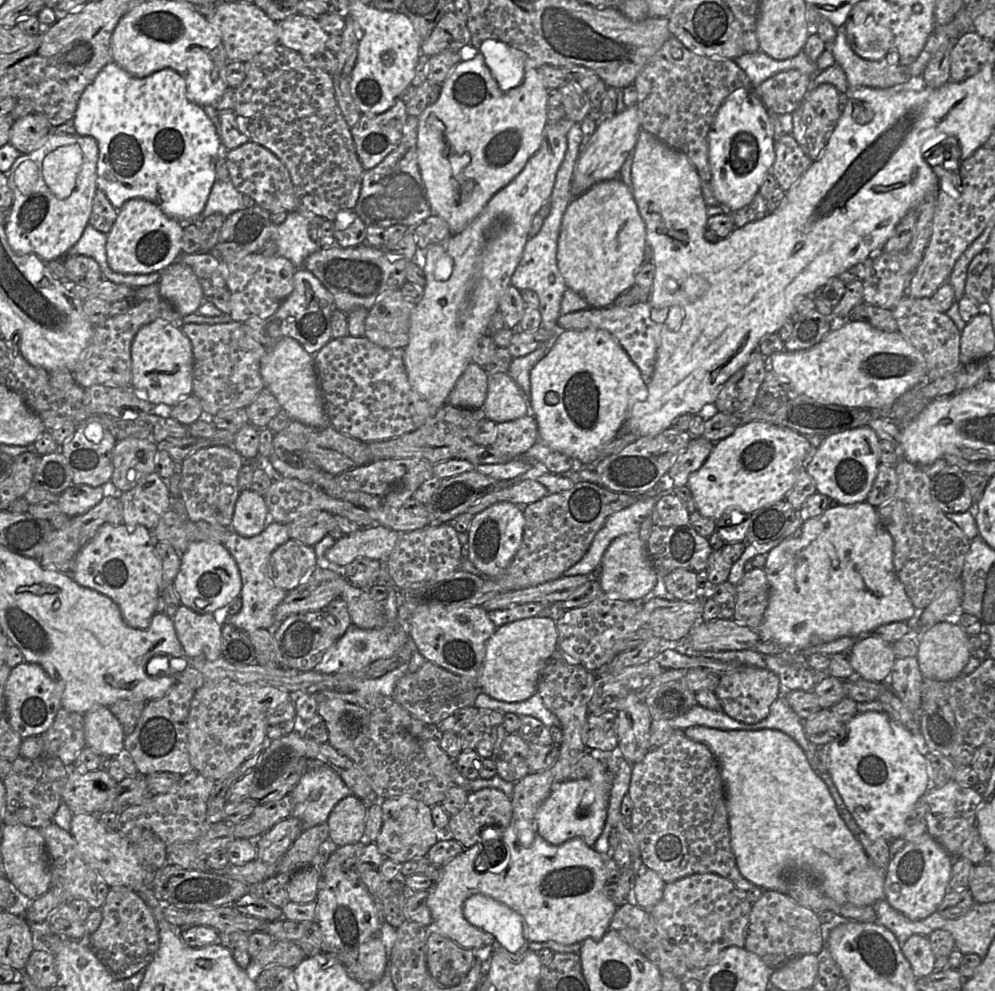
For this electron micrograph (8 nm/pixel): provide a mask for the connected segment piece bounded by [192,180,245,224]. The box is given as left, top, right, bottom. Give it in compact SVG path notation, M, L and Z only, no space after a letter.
M216 180L209 193L204 210L192 222L201 223L212 214L228 217L232 213L245 209L242 194L238 192L231 181Z

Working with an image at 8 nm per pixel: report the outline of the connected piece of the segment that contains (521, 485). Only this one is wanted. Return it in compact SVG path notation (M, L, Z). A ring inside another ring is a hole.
M514 478L511 480L500 481L500 483L503 483L502 489L495 490L485 495L475 505L471 506L467 512L474 515L497 502L503 502L503 501L511 502L513 504L517 504L520 506L526 506L530 503L536 502L544 498L549 494L547 488L543 484L533 479L526 479L519 481L519 478Z

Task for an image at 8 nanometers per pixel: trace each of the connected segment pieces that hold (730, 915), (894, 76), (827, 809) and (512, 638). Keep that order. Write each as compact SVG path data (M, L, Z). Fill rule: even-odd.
M713 873L692 874L675 882L666 883L661 900L651 909L659 934L678 946L687 959L691 972L706 972L719 958L721 952L731 946L744 948L752 904L747 892L738 889L730 880Z
M844 24L836 30L836 38L832 43L826 44L826 50L832 53L836 63L845 72L849 86L890 88L912 78L909 65L891 60L890 56L896 53L890 53L879 61L863 59L850 47Z
M693 726L685 729L685 735L688 739L706 745L715 755L720 769L722 782L724 785L726 807L730 827L731 848L736 858L736 863L740 873L755 886L764 890L773 890L781 893L787 893L787 873L794 870L804 870L812 873L818 880L823 891L833 900L840 904L853 904L856 906L873 906L875 902L885 899L884 871L876 868L864 849L845 825L840 817L835 801L831 796L826 783L811 768L804 750L791 737L785 733L774 729L763 729L756 731L745 730L719 730L705 726Z
M529 617L496 628L486 642L485 658L477 686L490 697L519 702L537 692L542 670L557 649L558 631L556 621L550 617Z

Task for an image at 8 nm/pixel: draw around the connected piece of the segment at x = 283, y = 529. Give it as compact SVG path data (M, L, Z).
M269 521L264 530L252 537L243 537L232 529L227 534L224 546L235 559L242 580L240 611L229 618L229 623L248 633L259 628L272 631L275 626L274 612L289 591L275 587L268 576L267 564L275 549L290 539L289 525Z

